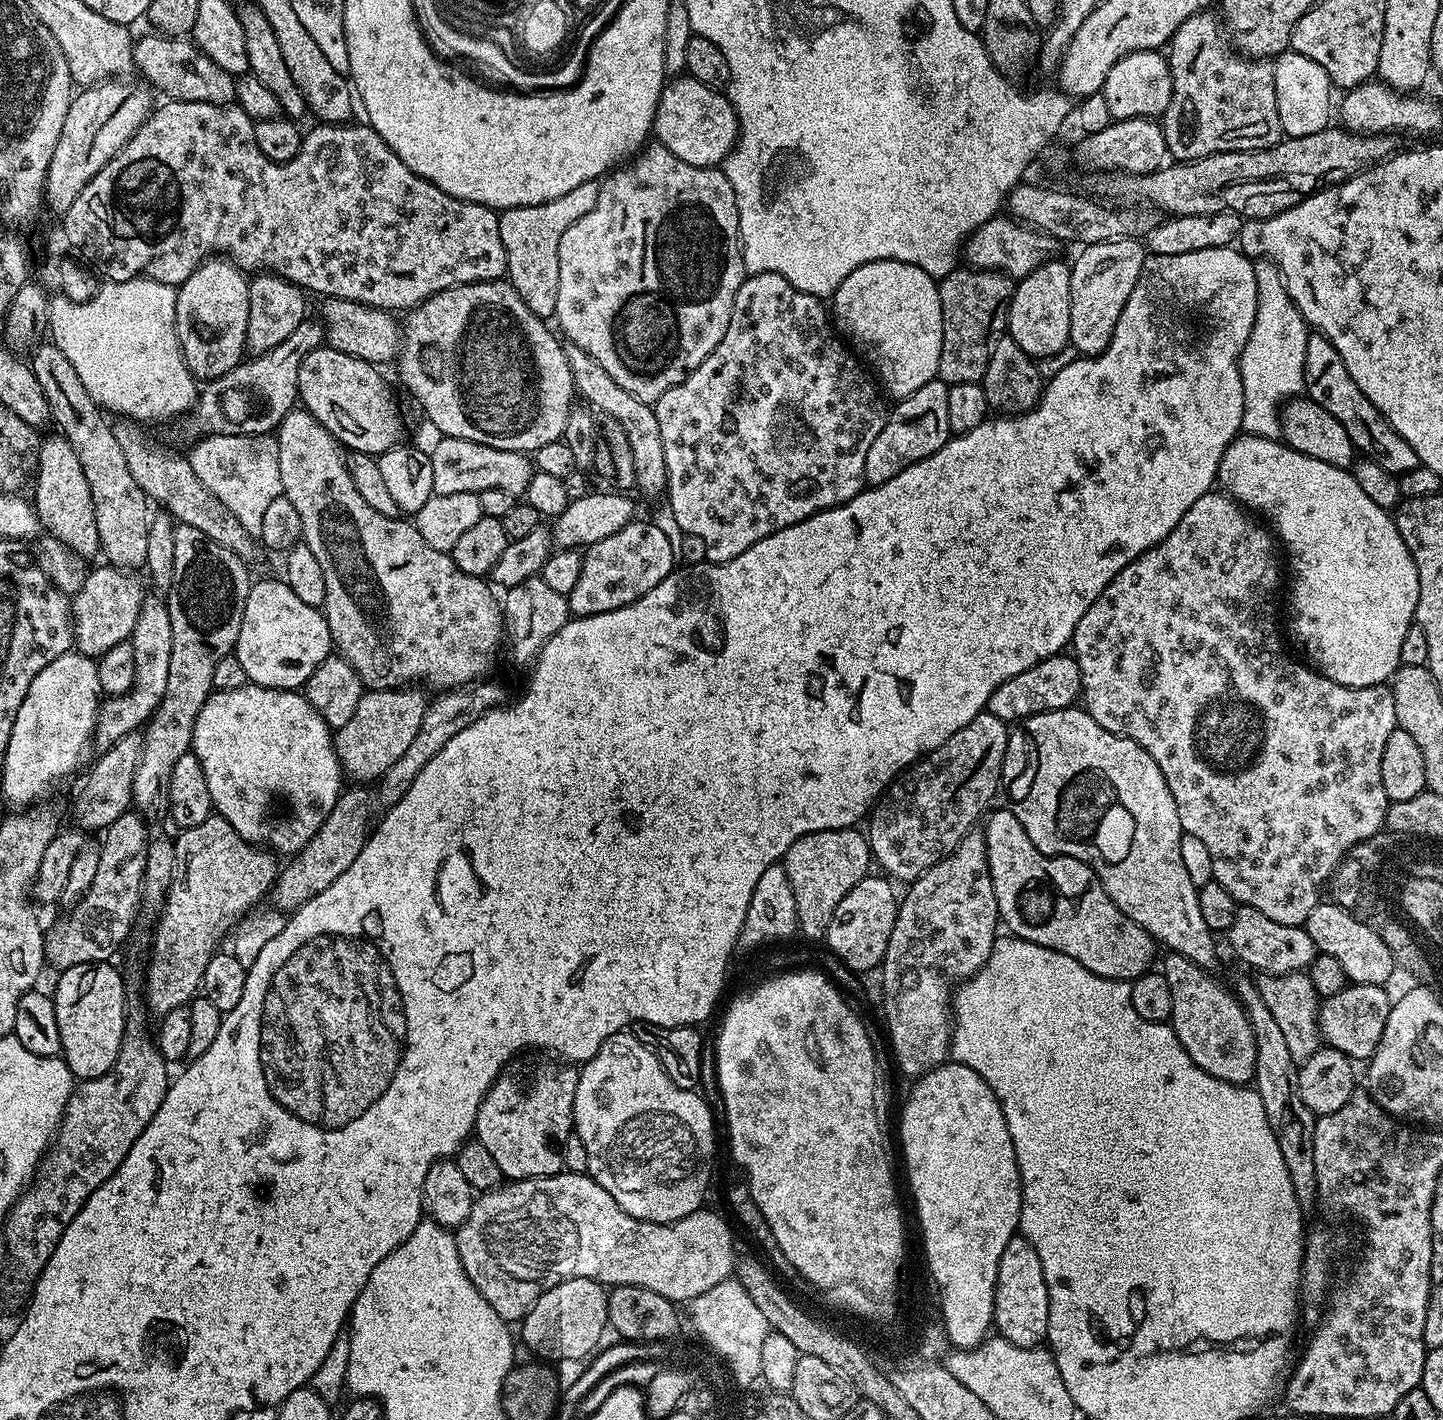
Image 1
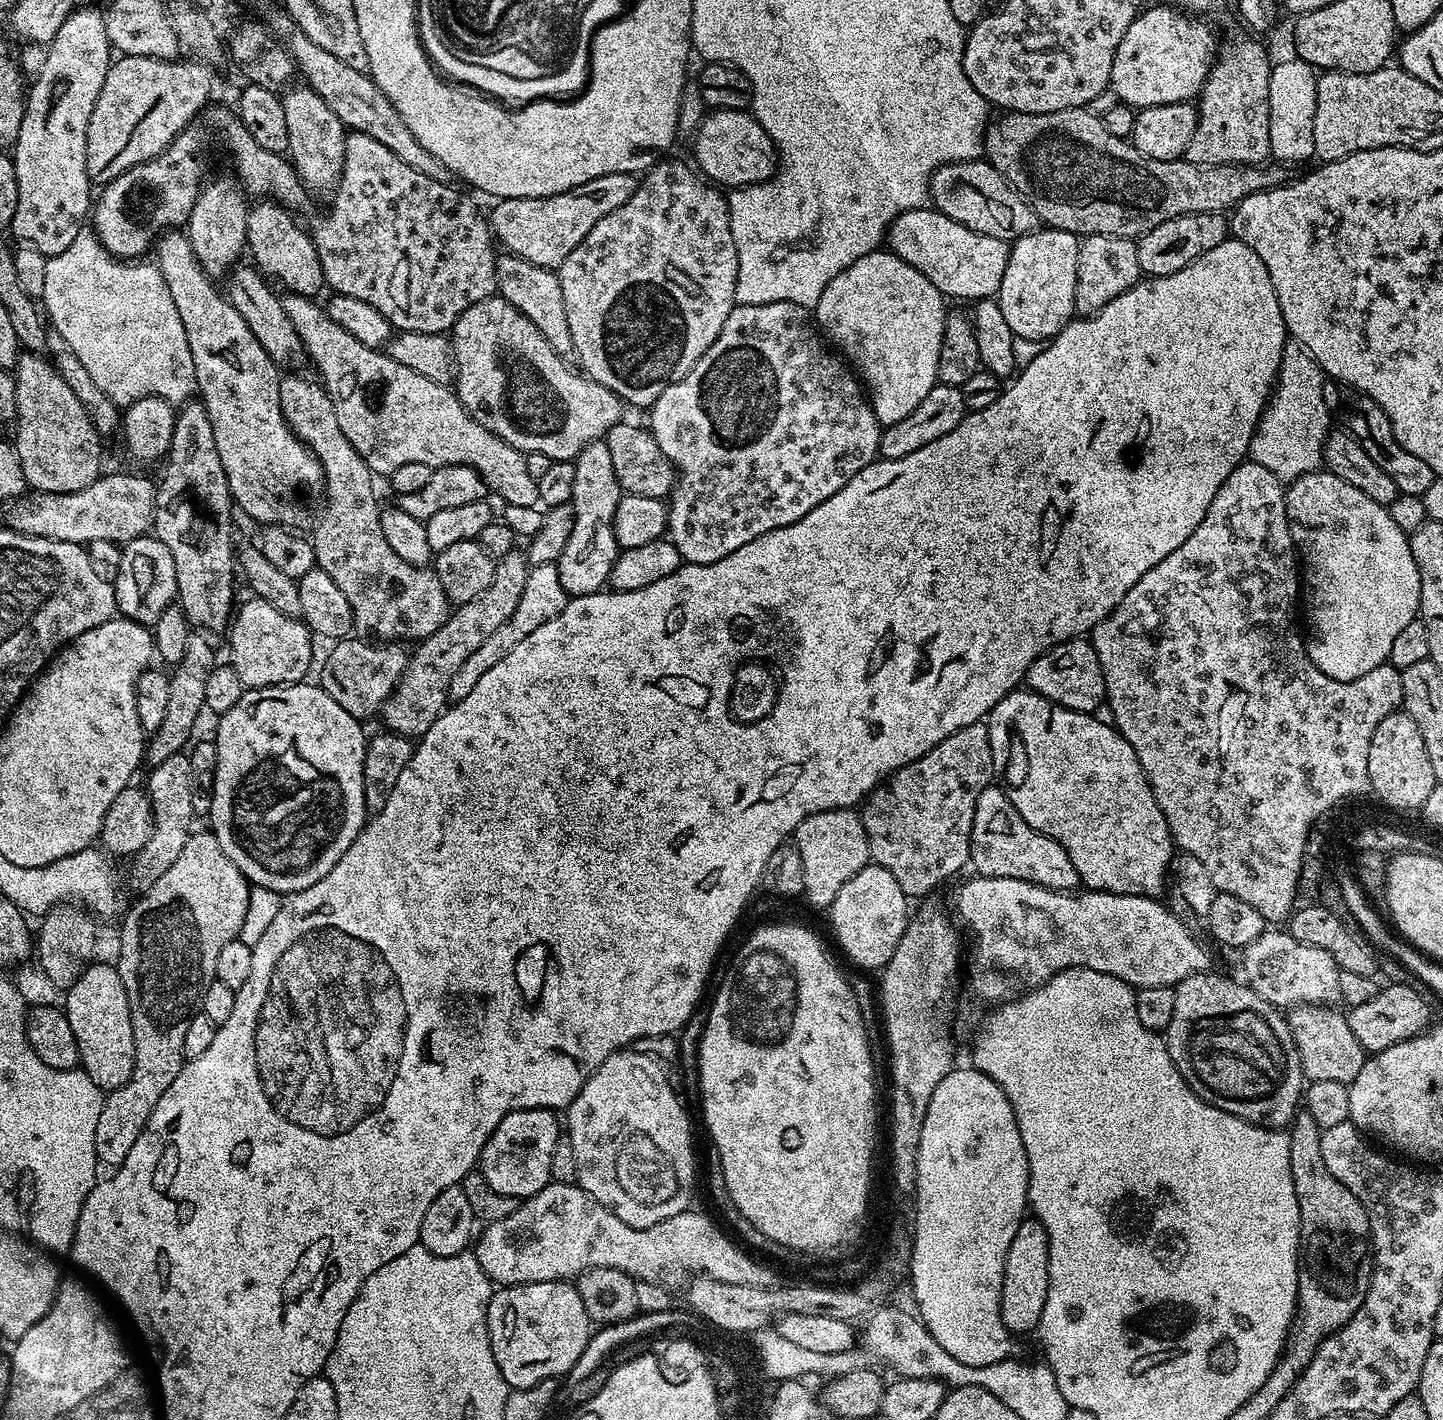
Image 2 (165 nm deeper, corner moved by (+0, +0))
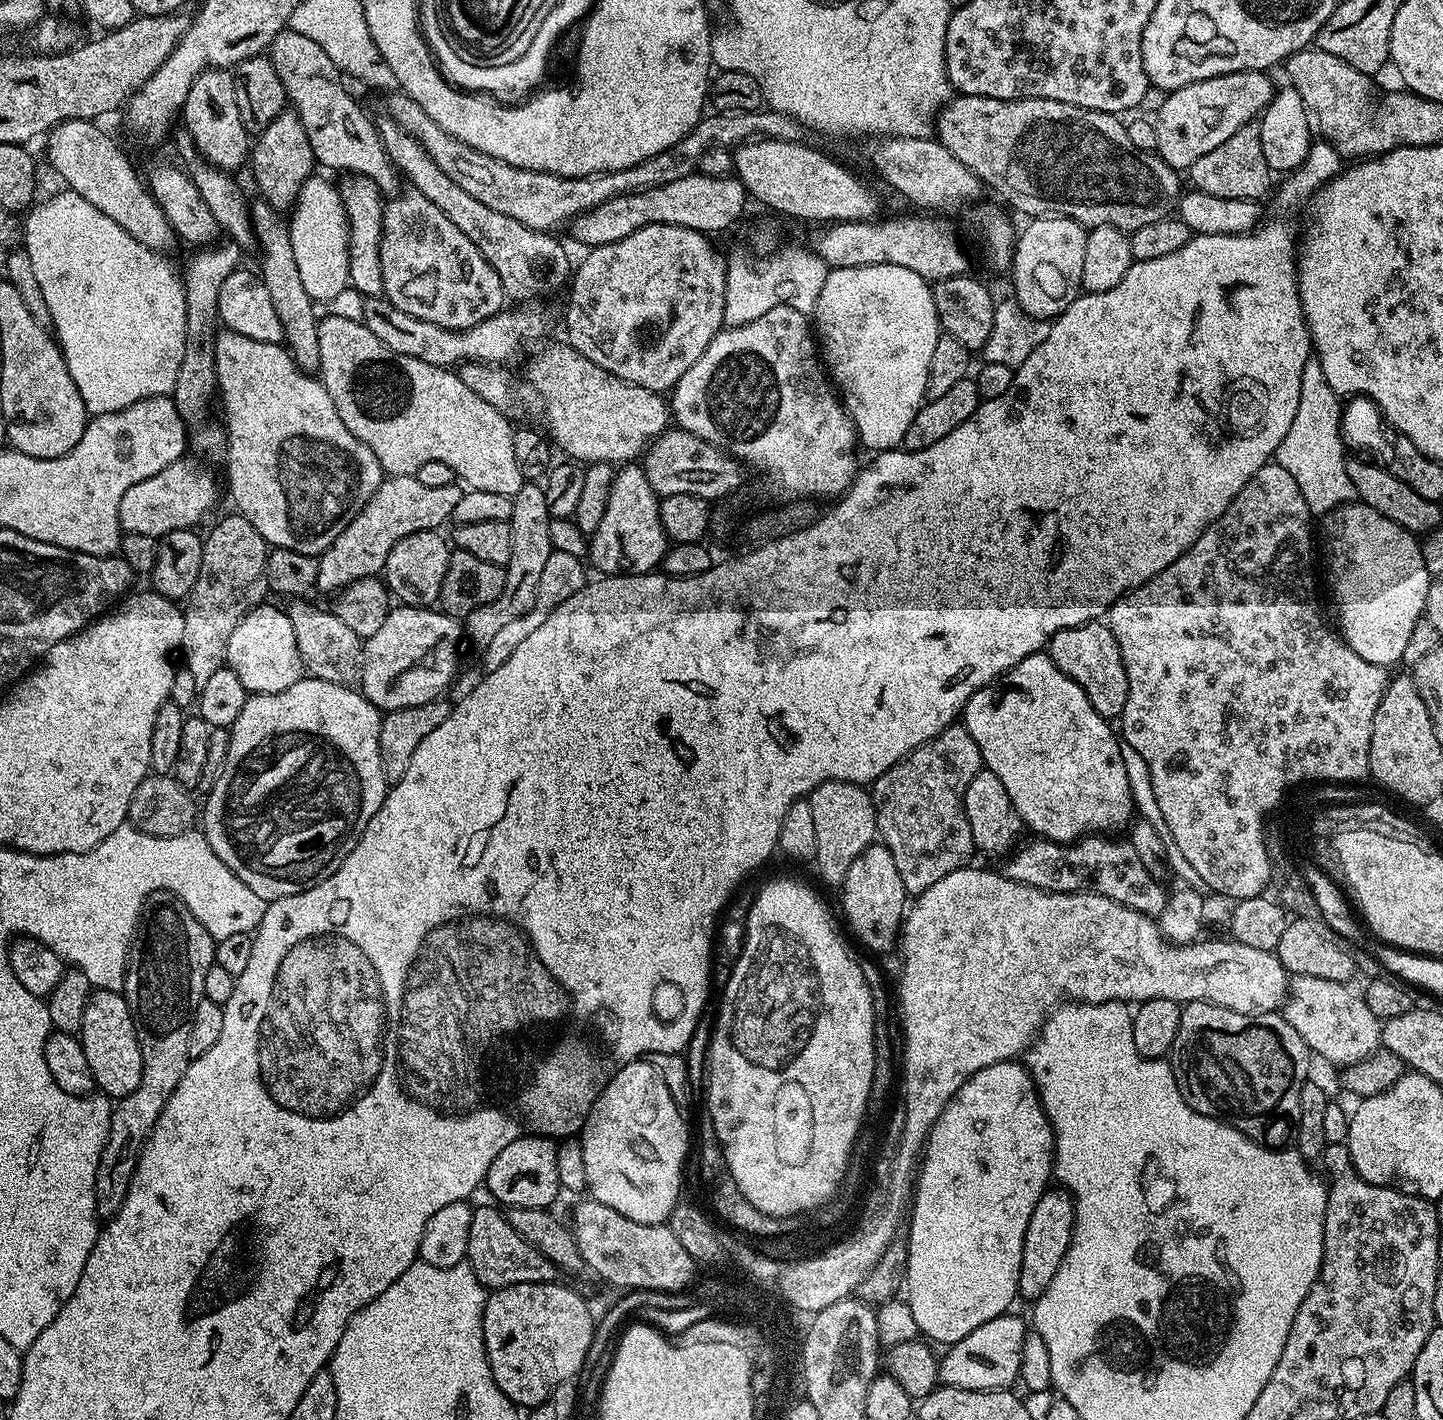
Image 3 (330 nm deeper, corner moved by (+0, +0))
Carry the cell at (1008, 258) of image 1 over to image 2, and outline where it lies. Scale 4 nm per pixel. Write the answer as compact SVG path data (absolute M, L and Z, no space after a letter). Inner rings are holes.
M925 206L903 212L886 233L887 243L891 251L900 259L914 266L939 290L946 298L952 296L956 300L975 302L995 297L1002 286L1002 274L1008 265L1009 241L1002 238L990 238L990 234L978 234L958 222L954 222L946 214L937 212L935 207Z

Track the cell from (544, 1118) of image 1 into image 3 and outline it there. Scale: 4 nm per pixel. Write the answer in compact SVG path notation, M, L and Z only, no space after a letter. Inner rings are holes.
M525 1134L510 1142L490 1162L486 1177L486 1189L501 1205L508 1208L547 1208L553 1207L556 1195L562 1189L558 1182L558 1158L556 1157L557 1141L539 1134Z

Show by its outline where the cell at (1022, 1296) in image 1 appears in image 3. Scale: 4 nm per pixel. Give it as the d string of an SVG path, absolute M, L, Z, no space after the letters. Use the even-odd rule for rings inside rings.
M1049 1187L1047 1192L1038 1198L1034 1214L1030 1214L1030 1226L1026 1226L1026 1238L1022 1242L1022 1266L1018 1274L1019 1295L1025 1296L1028 1302L1034 1302L1054 1282L1062 1258L1072 1244L1072 1231L1076 1221L1076 1204L1072 1201L1071 1192L1059 1187Z

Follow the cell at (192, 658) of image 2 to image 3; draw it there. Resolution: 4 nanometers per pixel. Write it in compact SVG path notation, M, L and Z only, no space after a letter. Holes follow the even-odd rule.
M224 516L203 537L202 570L198 570L198 582L183 601L184 629L182 630L183 667L194 674L194 682L207 682L218 669L225 667L230 646L230 634L234 634L238 622L250 614L250 610L265 603L270 589L266 578L266 558L270 545L250 526L245 516Z

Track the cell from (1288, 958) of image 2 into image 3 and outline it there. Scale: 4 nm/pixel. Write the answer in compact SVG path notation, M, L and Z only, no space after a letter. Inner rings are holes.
M1292 976L1290 995L1282 1008L1282 1015L1306 1042L1313 1053L1332 1064L1347 1066L1362 1062L1381 1047L1381 1021L1370 1014L1363 995L1351 992L1348 984L1330 982L1326 978Z

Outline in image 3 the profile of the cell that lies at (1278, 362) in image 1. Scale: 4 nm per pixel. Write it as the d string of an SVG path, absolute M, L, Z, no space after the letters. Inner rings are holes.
M1310 358L1302 370L1298 414L1294 414L1290 434L1282 438L1274 460L1286 474L1290 474L1290 478L1294 478L1294 482L1298 482L1302 498L1306 498L1306 506L1316 518L1357 499L1354 482L1350 482L1350 474L1346 474L1346 445L1340 433L1341 409L1341 397L1337 396L1330 382L1326 382L1319 360Z

